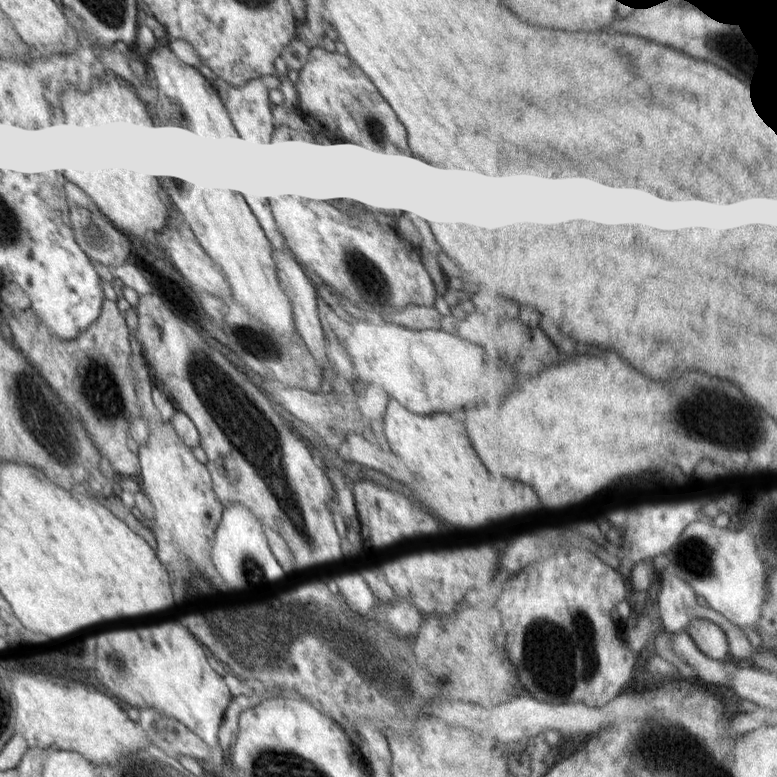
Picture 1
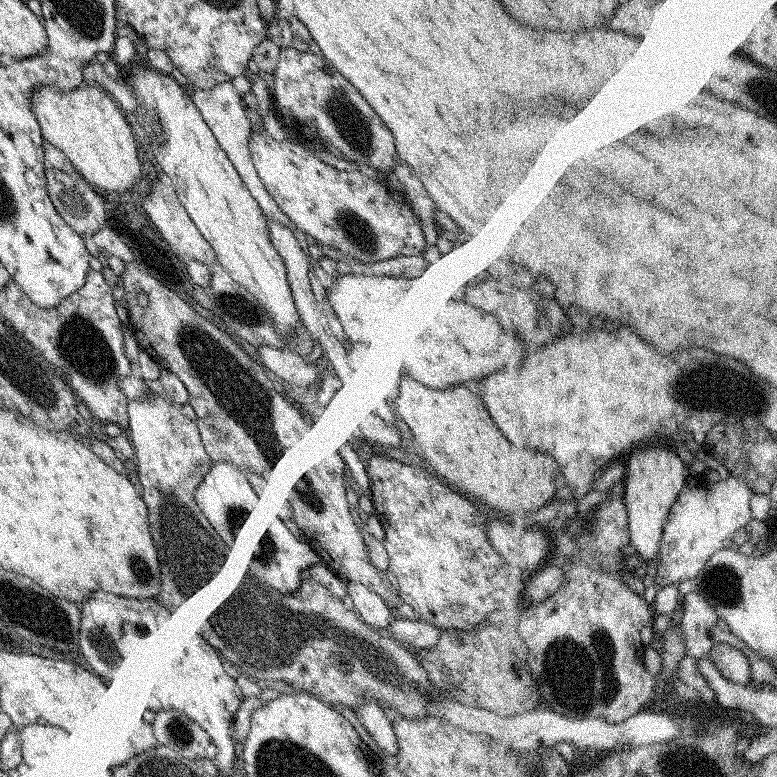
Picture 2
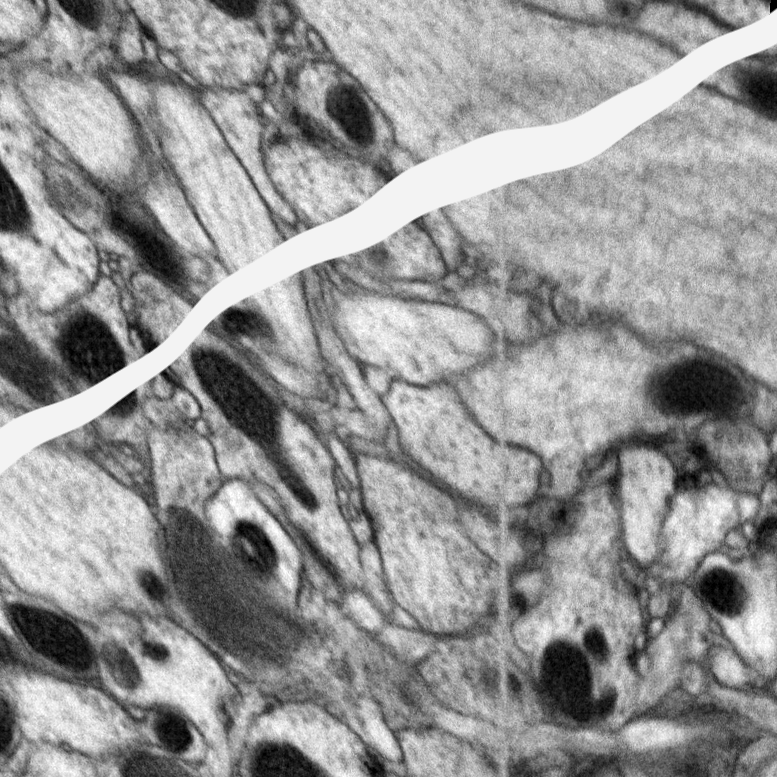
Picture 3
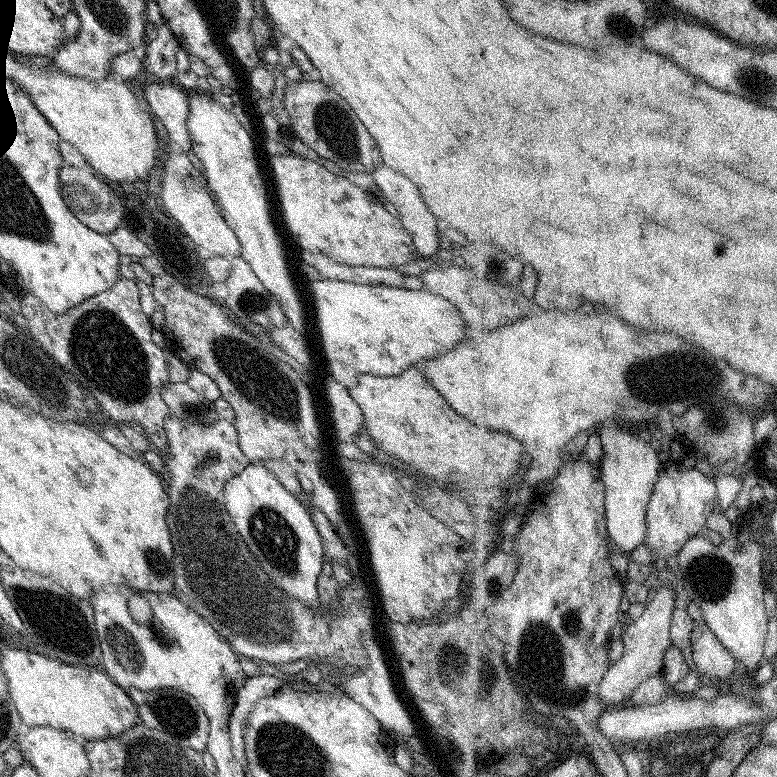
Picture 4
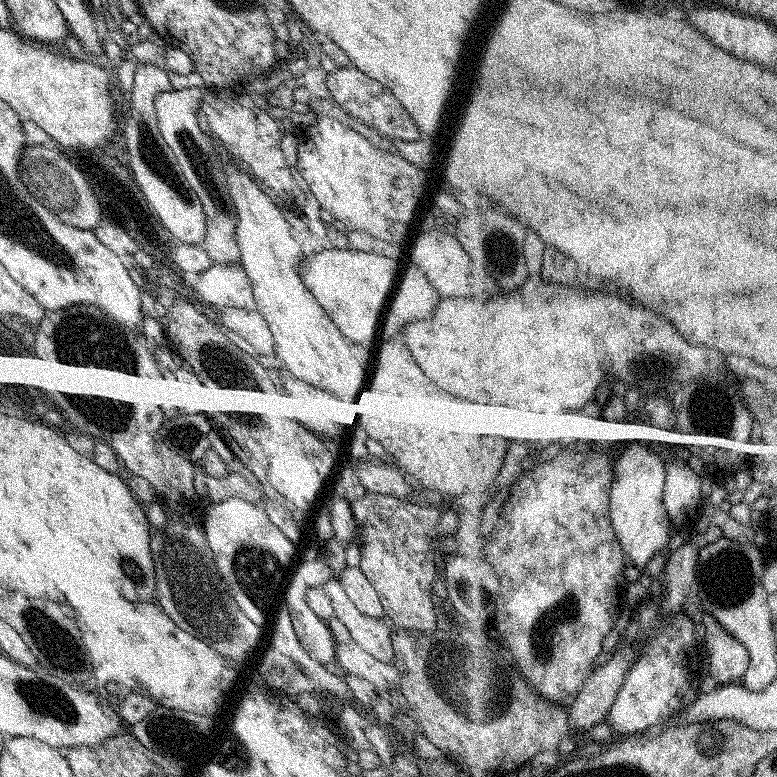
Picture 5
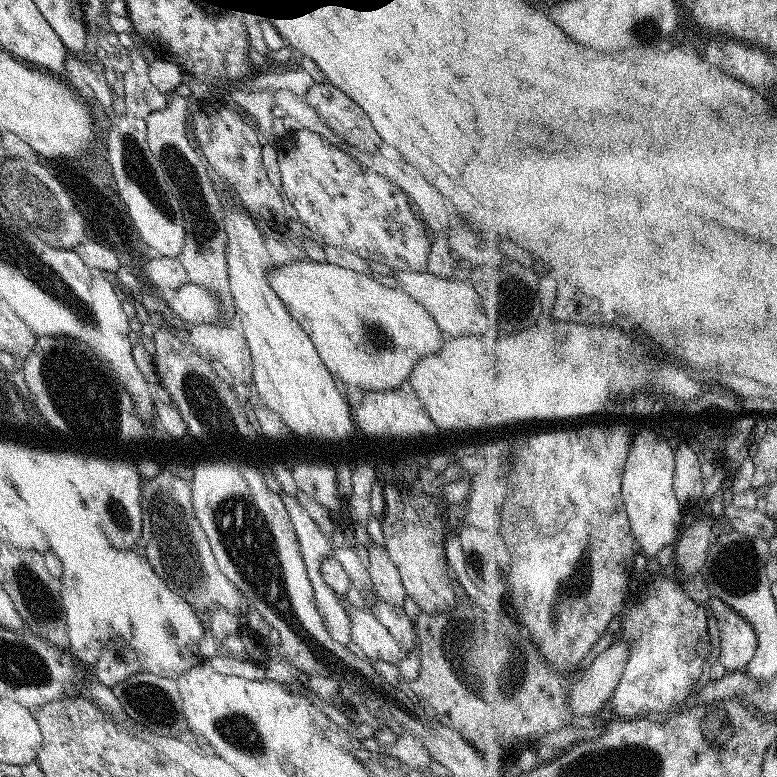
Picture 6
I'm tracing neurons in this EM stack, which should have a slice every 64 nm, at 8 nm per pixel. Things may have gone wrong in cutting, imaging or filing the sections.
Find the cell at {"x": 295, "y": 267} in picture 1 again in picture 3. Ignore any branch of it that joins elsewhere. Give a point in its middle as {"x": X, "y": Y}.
{"x": 344, "y": 365}

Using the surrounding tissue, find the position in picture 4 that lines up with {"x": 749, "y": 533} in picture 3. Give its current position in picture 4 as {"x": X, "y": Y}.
{"x": 732, "y": 517}

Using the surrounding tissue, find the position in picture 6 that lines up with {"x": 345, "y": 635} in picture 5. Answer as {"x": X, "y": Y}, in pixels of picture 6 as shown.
{"x": 365, "y": 614}

